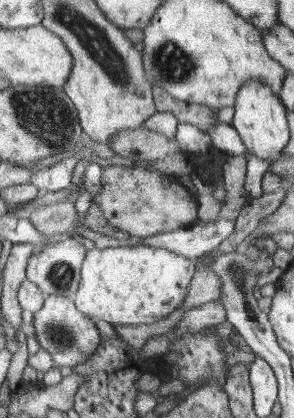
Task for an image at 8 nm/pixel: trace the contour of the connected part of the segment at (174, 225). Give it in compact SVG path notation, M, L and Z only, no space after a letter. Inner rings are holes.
M110 166L104 170L102 186L104 189L100 191L100 196L95 199L95 203L104 210L104 220L108 220L108 224L114 224L116 228L126 230L134 237L151 236L152 233L174 232L189 226L193 220L199 219L197 195L177 179L157 174L151 168L138 170L138 168L128 168L128 166Z

